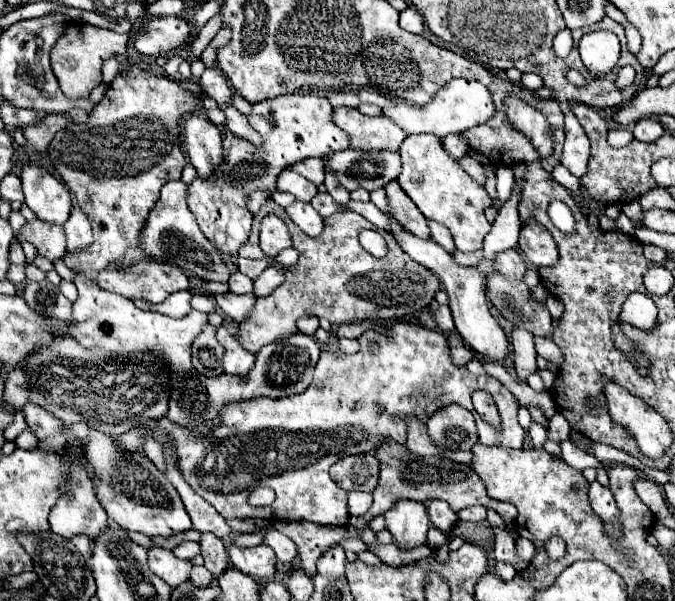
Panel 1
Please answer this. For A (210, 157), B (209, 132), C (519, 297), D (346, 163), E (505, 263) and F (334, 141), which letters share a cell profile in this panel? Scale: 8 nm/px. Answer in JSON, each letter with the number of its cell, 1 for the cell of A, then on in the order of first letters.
{"A":1,"B":1,"C":2,"D":3,"E":2,"F":4}

